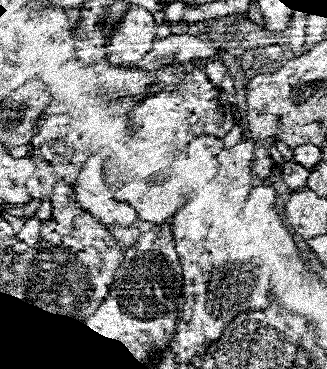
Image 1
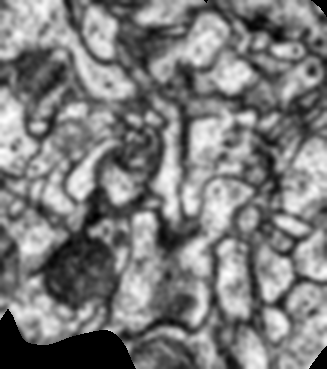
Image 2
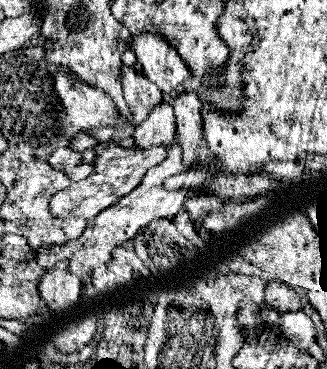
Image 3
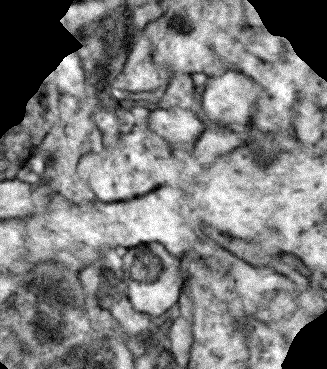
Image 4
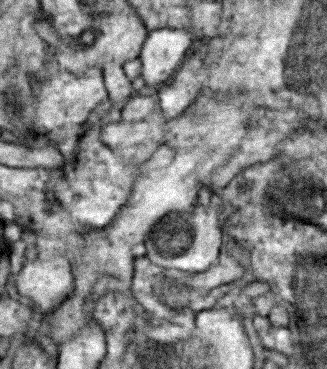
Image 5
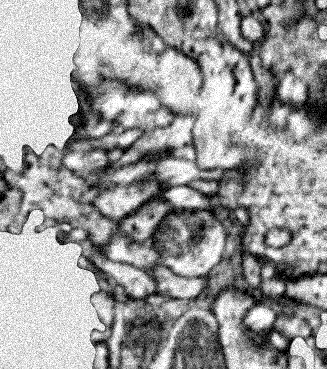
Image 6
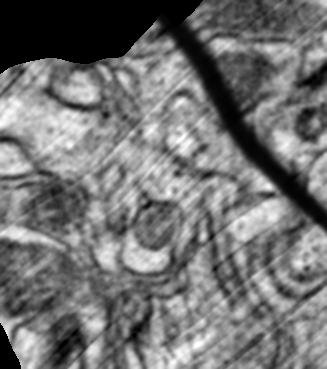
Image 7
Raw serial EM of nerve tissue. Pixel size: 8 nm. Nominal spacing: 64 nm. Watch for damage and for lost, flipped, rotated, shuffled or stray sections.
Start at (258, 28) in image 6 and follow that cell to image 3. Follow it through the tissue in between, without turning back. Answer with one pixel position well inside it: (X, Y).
(235, 32)

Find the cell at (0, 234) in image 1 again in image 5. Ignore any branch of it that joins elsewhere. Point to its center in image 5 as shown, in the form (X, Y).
(279, 318)

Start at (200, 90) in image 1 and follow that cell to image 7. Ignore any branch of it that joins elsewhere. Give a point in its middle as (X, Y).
(189, 135)

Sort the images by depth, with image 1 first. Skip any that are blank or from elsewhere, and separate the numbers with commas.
1, 2, 5, 4, 3, 7, 6

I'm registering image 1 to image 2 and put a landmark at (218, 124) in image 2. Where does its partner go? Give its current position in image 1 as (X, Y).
(169, 91)

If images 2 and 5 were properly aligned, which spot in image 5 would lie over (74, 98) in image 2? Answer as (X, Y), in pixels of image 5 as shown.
(149, 318)

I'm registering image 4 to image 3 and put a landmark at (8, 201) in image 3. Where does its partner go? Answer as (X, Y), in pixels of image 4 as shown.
(56, 134)

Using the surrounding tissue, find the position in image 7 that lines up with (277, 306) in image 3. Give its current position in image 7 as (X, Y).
(85, 345)

